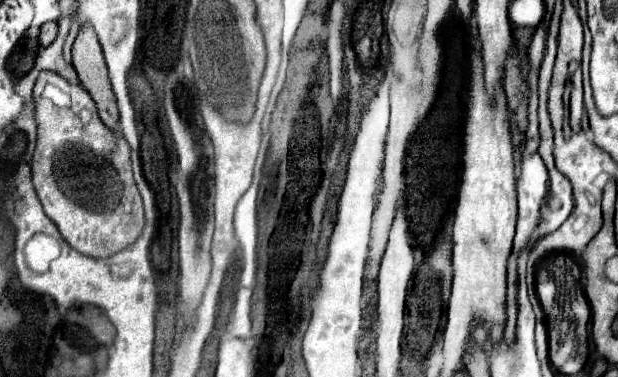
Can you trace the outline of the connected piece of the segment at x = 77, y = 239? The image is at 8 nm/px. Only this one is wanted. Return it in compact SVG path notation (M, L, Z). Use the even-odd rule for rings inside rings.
M40 72L38 76L34 84L34 116L38 124L38 140L32 158L32 182L46 216L58 226L62 238L80 254L98 258L108 258L130 246L142 234L144 210L132 178L130 148L124 136L100 122L94 100L82 86L72 86L56 72ZM80 110L92 112L92 122L88 126L80 120Z

